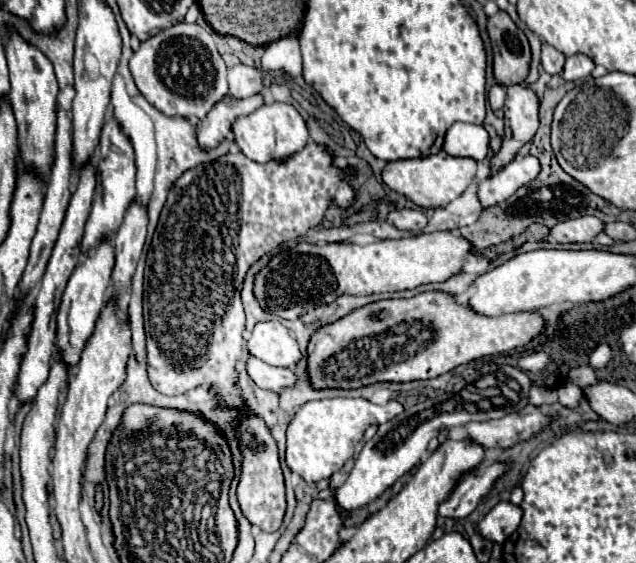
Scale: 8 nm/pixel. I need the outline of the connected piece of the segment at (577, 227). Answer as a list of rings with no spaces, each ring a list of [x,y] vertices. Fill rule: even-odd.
[[[597,217],[569,219],[551,229],[551,239],[559,245],[567,243],[591,243],[599,233],[605,231],[605,223]]]

